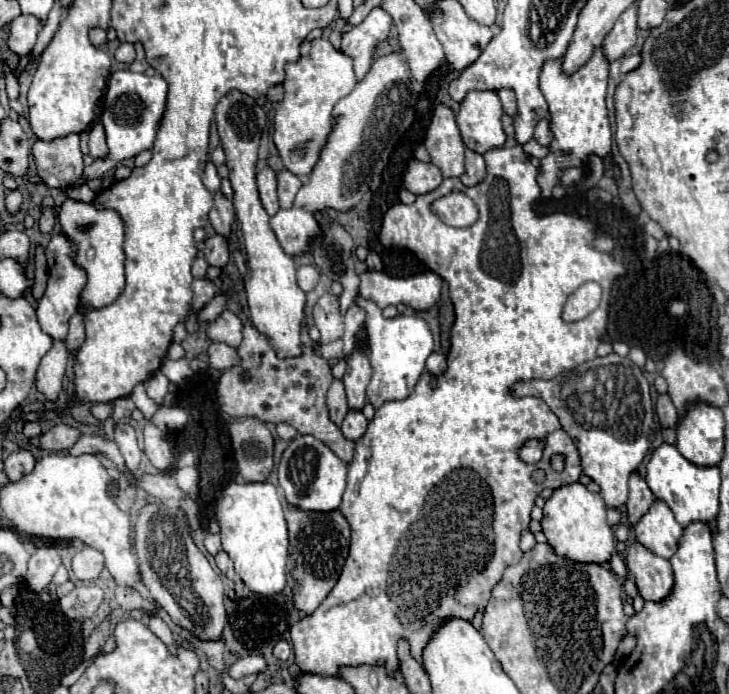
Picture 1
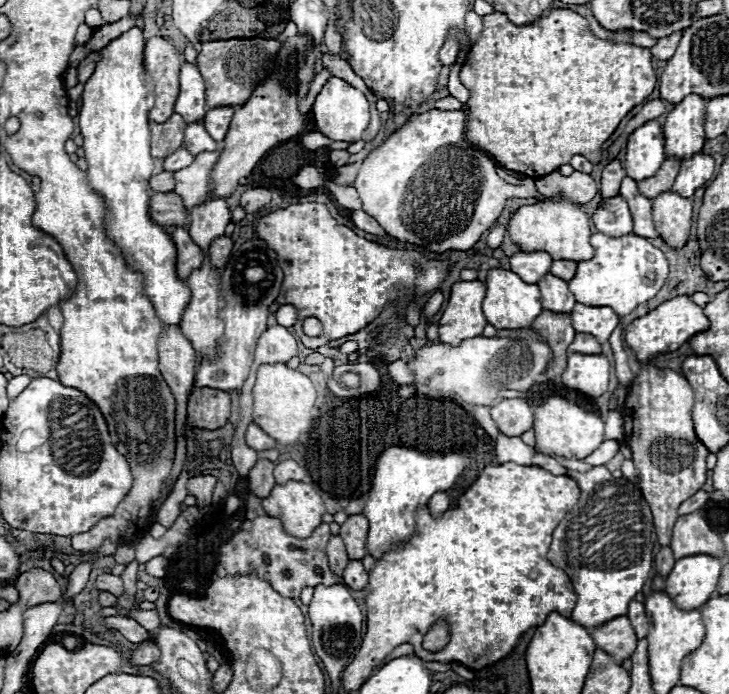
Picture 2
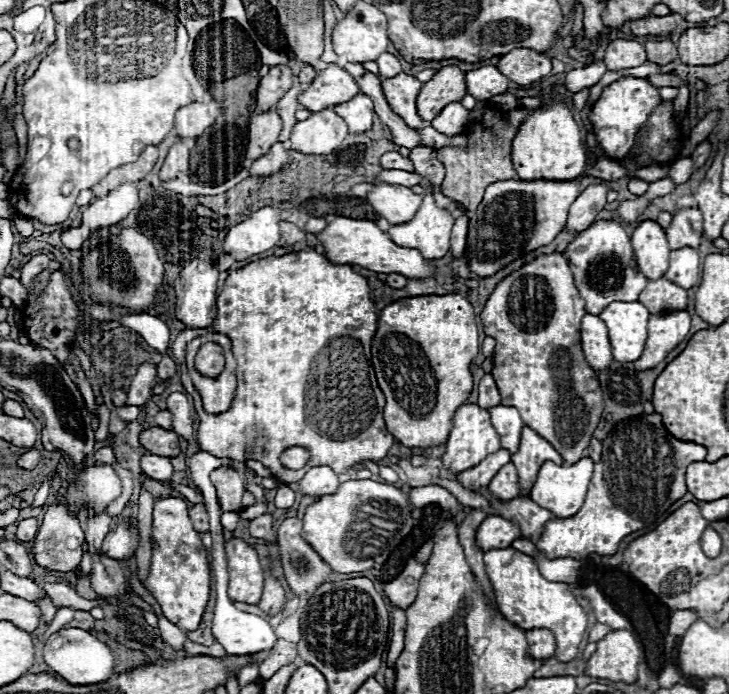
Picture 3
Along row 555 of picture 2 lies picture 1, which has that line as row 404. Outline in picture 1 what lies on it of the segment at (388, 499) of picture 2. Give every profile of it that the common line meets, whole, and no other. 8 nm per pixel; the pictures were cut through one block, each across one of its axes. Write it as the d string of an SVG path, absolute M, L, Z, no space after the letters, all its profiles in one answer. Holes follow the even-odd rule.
M356 296L356 304L366 310L366 330L370 338L370 364L372 364L372 380L366 388L366 400L380 408L384 402L390 400L404 400L414 392L414 386L418 378L424 372L426 358L434 350L432 334L428 324L420 316L396 316L396 318L384 318L382 310L362 296Z

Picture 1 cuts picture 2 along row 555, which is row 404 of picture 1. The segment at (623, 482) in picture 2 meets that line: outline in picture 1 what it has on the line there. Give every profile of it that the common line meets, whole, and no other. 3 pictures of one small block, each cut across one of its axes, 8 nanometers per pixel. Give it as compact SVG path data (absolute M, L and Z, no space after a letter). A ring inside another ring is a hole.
M618 354L594 358L552 380L522 380L512 386L514 398L538 396L558 416L562 430L574 440L582 470L600 486L606 508L620 508L628 500L628 480L650 454L656 424L650 384L644 372Z

